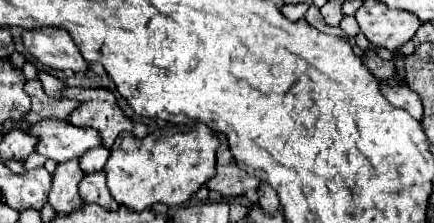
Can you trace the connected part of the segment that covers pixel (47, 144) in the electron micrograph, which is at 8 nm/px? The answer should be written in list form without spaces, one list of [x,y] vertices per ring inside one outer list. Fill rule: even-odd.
[[[45,119],[27,129],[37,137],[35,151],[57,163],[81,157],[87,149],[101,145],[99,133],[91,127],[75,127],[65,119]]]

